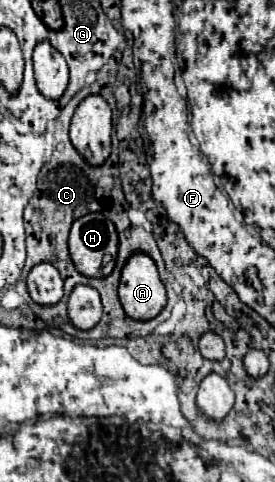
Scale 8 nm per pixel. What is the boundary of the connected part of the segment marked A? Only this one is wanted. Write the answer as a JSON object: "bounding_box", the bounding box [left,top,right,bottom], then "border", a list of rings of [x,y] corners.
{"bounding_box":[119,252,165,320],"border":[[[137,252],[127,258],[119,280],[119,300],[135,320],[155,318],[165,308],[165,286],[151,256]]]}

